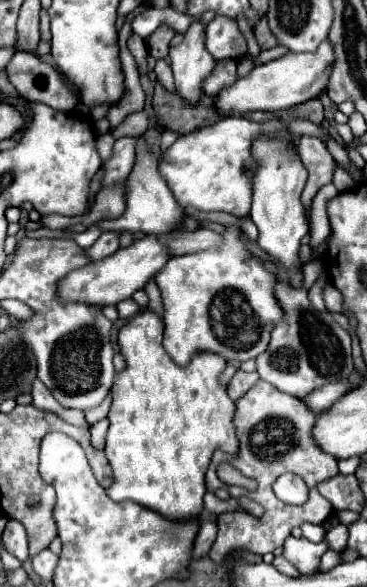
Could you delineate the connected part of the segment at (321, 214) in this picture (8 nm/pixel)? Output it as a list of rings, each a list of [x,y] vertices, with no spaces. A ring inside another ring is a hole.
[[[333,183],[323,186],[312,202],[310,213],[309,235],[311,248],[316,248],[330,235],[331,229],[327,215],[327,202],[335,197],[338,191]]]

